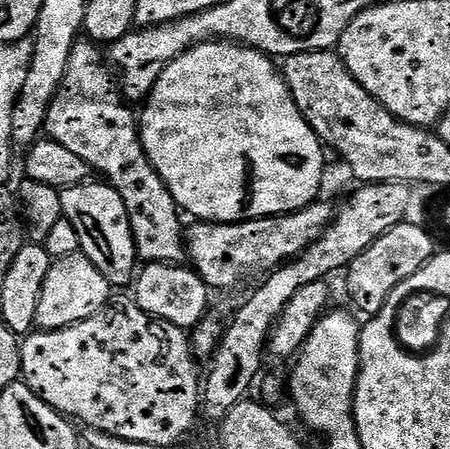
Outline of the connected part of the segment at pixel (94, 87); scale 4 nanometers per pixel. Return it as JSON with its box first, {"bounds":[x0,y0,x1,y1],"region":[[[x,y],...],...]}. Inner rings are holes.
{"bounds":[43,40,186,263],"region":[[[91,40],[76,41],[70,52],[70,64],[66,68],[64,85],[57,92],[56,99],[52,101],[52,106],[48,110],[43,133],[58,144],[62,144],[62,148],[70,148],[70,152],[86,160],[86,164],[91,166],[97,175],[103,176],[108,185],[120,193],[132,225],[136,257],[141,263],[183,263],[186,258],[186,230],[183,225],[180,227],[181,211],[177,207],[174,196],[166,188],[162,176],[158,176],[154,164],[150,164],[146,156],[146,148],[140,139],[137,111],[131,110],[133,107],[118,89],[113,67],[106,61],[105,55],[104,58],[100,55],[100,50],[101,47]]]}

